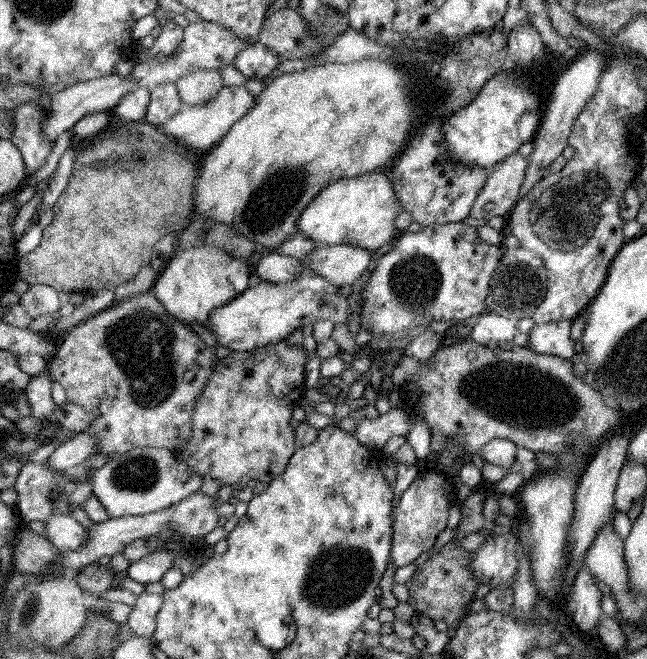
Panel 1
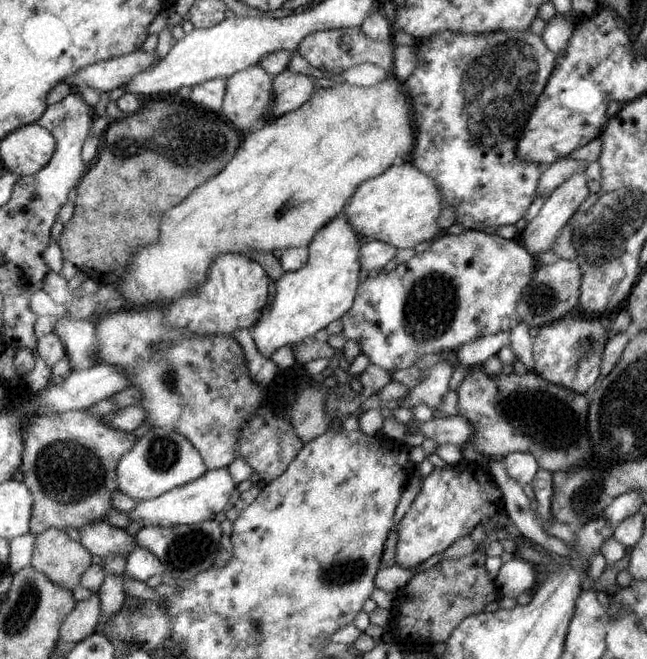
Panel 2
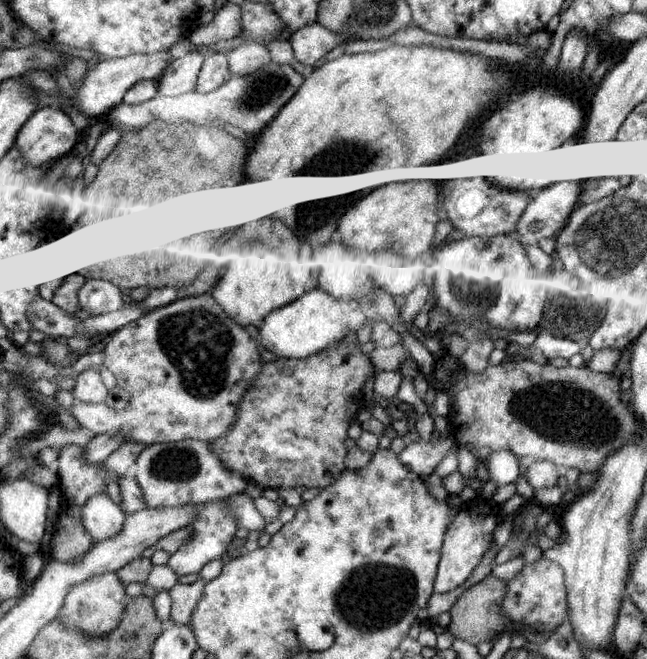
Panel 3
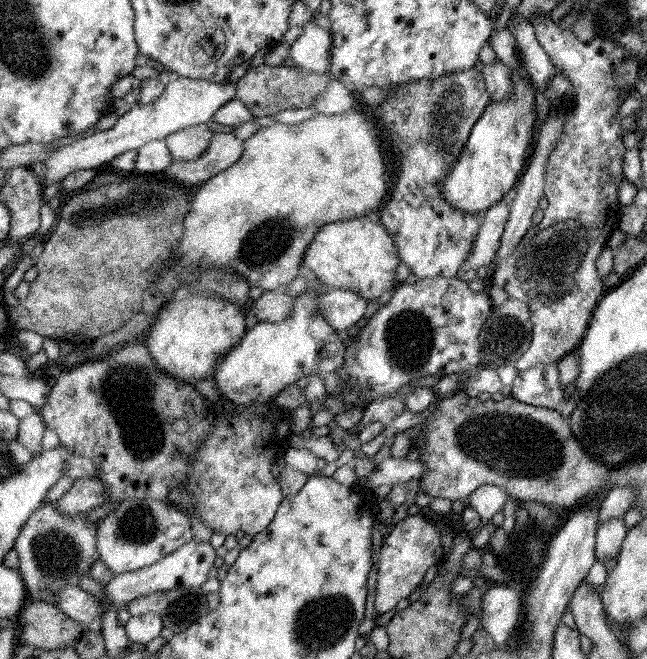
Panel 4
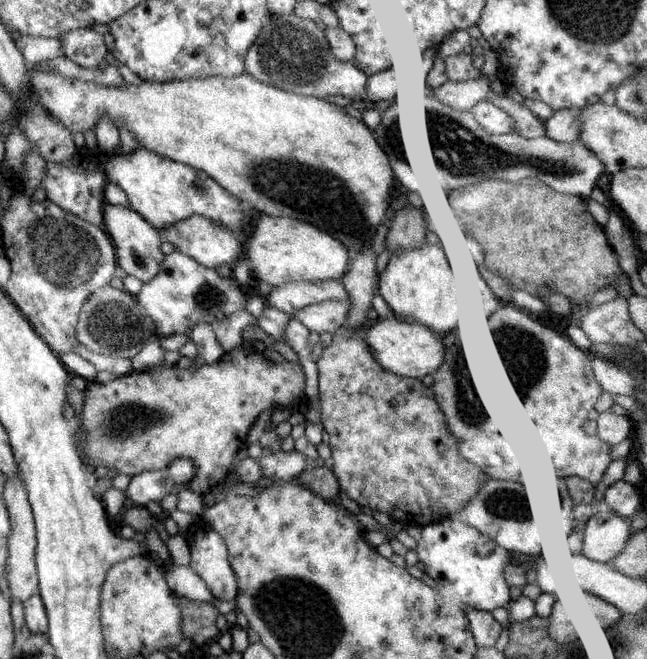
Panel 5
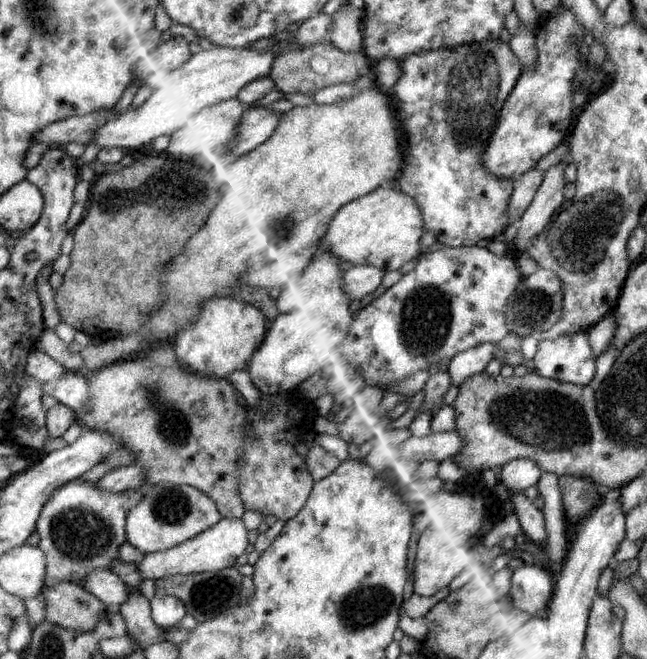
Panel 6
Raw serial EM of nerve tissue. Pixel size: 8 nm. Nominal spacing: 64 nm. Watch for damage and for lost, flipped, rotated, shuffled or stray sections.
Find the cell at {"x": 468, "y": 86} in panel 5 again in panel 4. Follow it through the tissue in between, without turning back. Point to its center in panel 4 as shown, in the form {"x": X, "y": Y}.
{"x": 187, "y": 144}

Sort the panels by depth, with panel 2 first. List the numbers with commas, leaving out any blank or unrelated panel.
2, 6, 4, 1, 3, 5

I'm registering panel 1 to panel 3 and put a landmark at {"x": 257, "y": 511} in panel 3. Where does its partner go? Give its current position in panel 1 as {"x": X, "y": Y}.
{"x": 213, "y": 515}

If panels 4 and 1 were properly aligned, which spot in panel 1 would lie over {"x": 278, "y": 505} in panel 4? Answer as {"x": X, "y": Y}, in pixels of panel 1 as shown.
{"x": 291, "y": 454}

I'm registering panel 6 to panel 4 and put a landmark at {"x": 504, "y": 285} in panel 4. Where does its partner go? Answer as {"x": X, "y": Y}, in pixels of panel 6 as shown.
{"x": 530, "y": 256}

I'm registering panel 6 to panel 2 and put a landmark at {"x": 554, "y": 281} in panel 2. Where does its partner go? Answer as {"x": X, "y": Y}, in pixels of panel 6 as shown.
{"x": 543, "y": 288}

